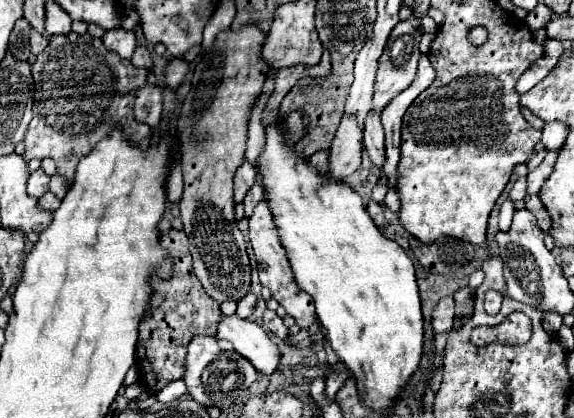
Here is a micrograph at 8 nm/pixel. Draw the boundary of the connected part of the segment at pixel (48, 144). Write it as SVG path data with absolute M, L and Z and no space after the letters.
M73 31L67 33L67 35L53 35L49 39L47 49L33 63L35 107L33 107L33 119L31 119L27 135L25 135L25 153L23 153L25 161L53 157L55 163L57 163L57 173L65 175L71 181L73 173L75 173L77 159L87 155L95 147L95 143L99 143L99 139L103 139L109 133L109 129L115 127L115 125L121 125L125 129L125 133L137 145L143 145L143 149L145 149L149 145L151 127L135 121L133 101L135 101L137 87L147 81L147 73L149 73L147 69L133 67L131 61L121 59L119 55L107 51L103 47L101 39L97 39L97 37L77 35Z

